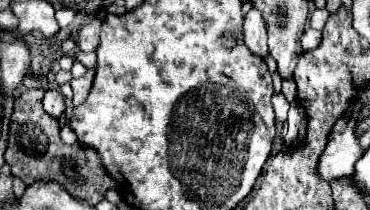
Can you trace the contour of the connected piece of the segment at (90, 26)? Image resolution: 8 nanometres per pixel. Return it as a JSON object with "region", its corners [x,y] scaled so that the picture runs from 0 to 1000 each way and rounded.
{"region":[[[246,81],[219,138],[214,138],[214,186],[208,224],[219,243],[257,243],[268,224],[268,157],[273,157],[273,90]]]}

